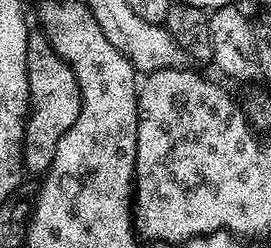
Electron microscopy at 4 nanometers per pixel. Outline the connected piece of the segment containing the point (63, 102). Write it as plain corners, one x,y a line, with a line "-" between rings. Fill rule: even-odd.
30,33
27,40
27,84
29,85
29,117
25,120
25,138
21,141
21,161
24,169
36,176
44,175
51,160
55,156
55,148
59,148
59,140
63,140
63,132
75,124
81,111
81,93
79,84
71,72
71,68
54,52
44,33

